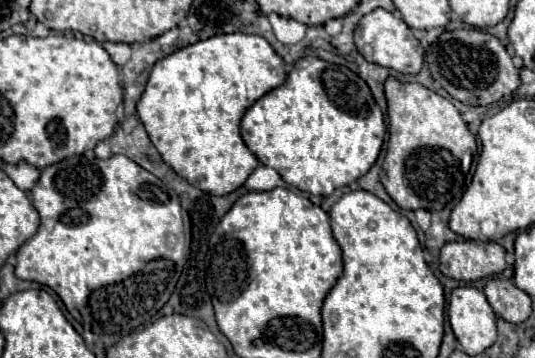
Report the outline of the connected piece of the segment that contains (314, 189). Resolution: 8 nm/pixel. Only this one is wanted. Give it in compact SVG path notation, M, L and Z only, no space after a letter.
M302 57L294 63L286 81L260 97L242 117L240 133L246 147L266 167L278 171L278 175L292 187L310 195L328 197L338 187L346 187L374 165L384 143L384 115L376 105L368 85L348 67L340 67L318 57Z

